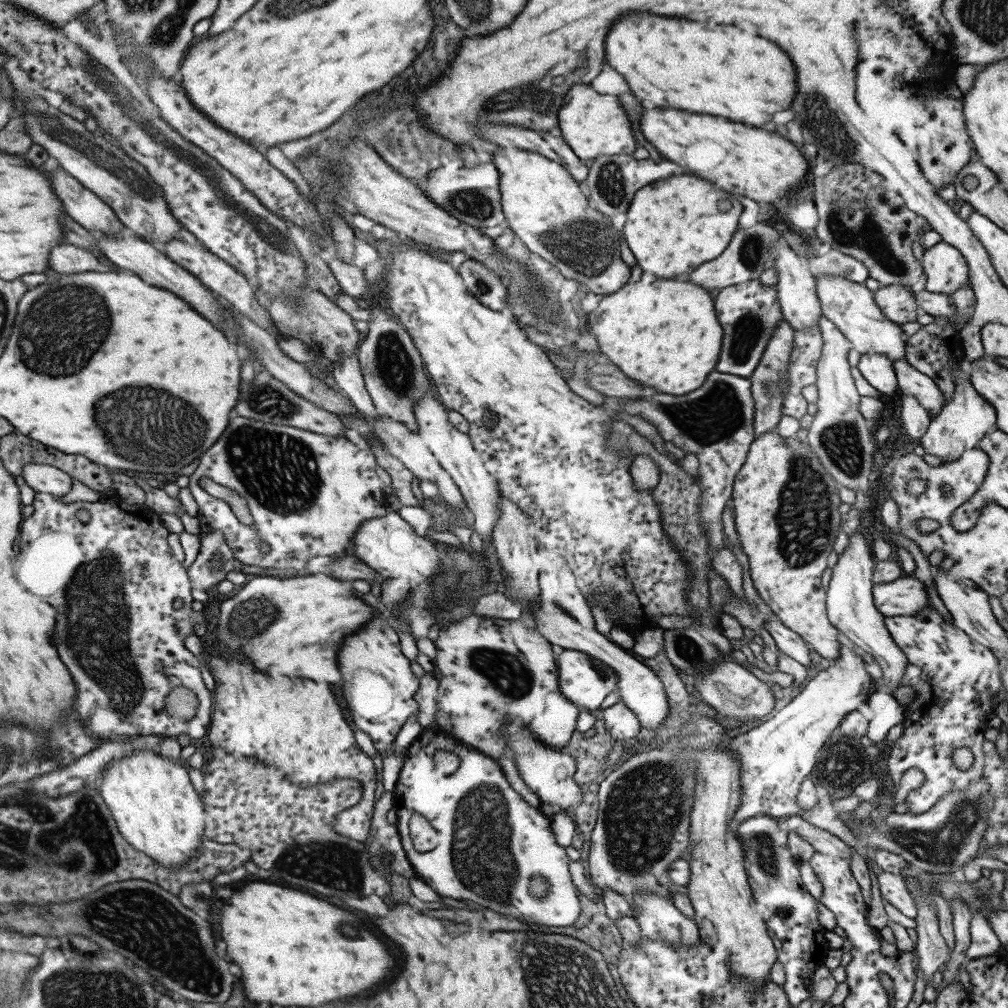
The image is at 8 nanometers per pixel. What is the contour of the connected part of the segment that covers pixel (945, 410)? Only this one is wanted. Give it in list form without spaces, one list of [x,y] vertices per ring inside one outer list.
[[[950,360],[949,367],[953,370],[954,396],[931,419],[926,433],[920,438],[920,445],[924,451],[942,458],[943,463],[954,462],[962,457],[963,452],[978,449],[985,434],[996,429],[996,411],[976,392],[969,380],[970,375],[961,369],[959,360]]]

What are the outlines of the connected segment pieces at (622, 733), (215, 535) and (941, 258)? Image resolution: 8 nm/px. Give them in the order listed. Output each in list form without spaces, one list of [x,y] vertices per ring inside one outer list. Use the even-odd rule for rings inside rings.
[[[622,701],[616,702],[614,706],[606,710],[599,711],[598,715],[605,720],[605,727],[614,742],[616,740],[628,744],[629,740],[636,738],[642,729],[638,717]]]
[[[220,531],[200,532],[201,545],[195,561],[187,568],[192,587],[207,590],[218,585],[226,574],[235,570],[237,559]]]
[[[940,241],[928,248],[921,263],[929,292],[952,296],[969,284],[969,268],[964,255],[946,242]]]

